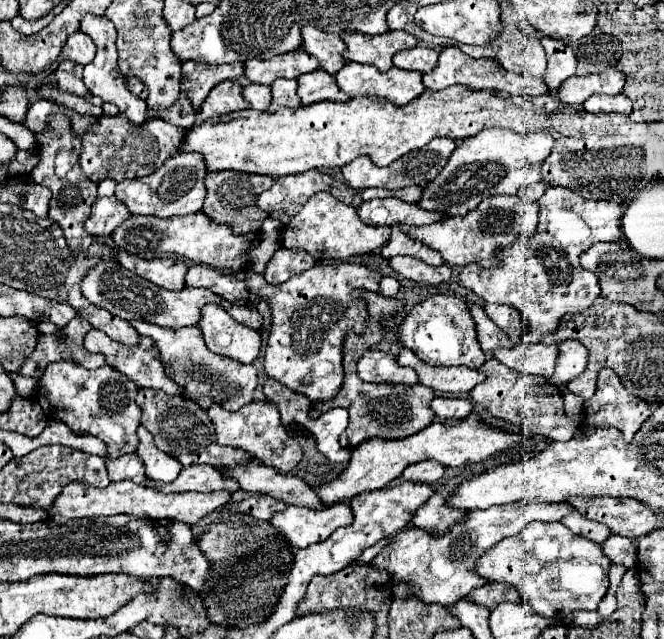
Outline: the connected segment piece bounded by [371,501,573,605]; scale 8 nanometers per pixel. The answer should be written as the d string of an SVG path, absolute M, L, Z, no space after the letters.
M517 501L507 505L495 505L489 509L475 509L467 521L451 527L443 537L431 537L427 531L409 527L389 539L389 545L371 561L375 569L385 569L391 575L391 583L405 581L411 597L419 597L423 603L453 605L461 597L467 597L471 589L485 585L487 581L477 575L475 561L499 543L499 537L513 537L525 529L531 521L561 521L573 507L567 503L543 503L543 501Z

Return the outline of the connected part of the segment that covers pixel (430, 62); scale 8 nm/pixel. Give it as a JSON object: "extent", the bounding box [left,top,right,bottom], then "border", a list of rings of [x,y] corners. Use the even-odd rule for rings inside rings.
{"extent":[393,45,437,73],"border":[[[417,45],[415,49],[395,53],[393,63],[399,69],[429,73],[437,67],[437,51],[431,49],[431,47],[425,47],[425,45]]]}

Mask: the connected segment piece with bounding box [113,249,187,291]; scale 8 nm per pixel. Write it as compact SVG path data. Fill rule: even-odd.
M113 249L113 257L129 271L137 273L139 277L169 289L169 291L181 291L185 287L185 273L187 265L177 259L139 259L133 257L121 249Z

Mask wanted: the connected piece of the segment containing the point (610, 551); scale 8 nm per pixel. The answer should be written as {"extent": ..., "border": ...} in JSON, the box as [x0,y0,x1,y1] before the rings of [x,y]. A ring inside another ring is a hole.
{"extent":[601,535,637,567],"border":[[[611,535],[601,547],[603,547],[603,553],[613,563],[621,563],[625,567],[635,567],[637,565],[637,549],[635,549],[631,539],[619,537],[619,535]]]}

